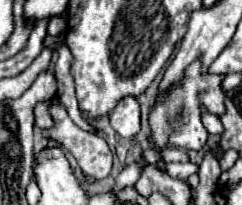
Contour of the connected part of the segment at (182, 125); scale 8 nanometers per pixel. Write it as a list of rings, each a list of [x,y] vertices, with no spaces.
[[[195,61],[193,65],[187,67],[183,83],[177,89],[173,89],[161,105],[153,105],[153,109],[151,109],[149,121],[151,121],[151,129],[153,129],[153,139],[159,147],[165,143],[171,143],[177,147],[187,147],[187,149],[203,149],[203,145],[207,141],[207,131],[199,117],[199,105],[203,103],[215,115],[221,115],[221,111],[225,111],[223,109],[225,93],[219,87],[221,79],[223,79],[223,75],[201,73],[199,61]]]

